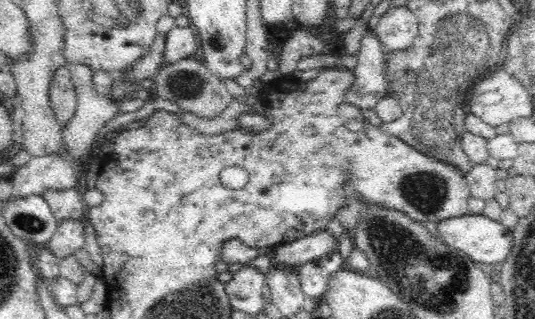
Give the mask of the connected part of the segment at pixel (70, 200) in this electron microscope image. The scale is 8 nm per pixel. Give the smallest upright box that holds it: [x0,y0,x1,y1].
[41,188,86,221]

